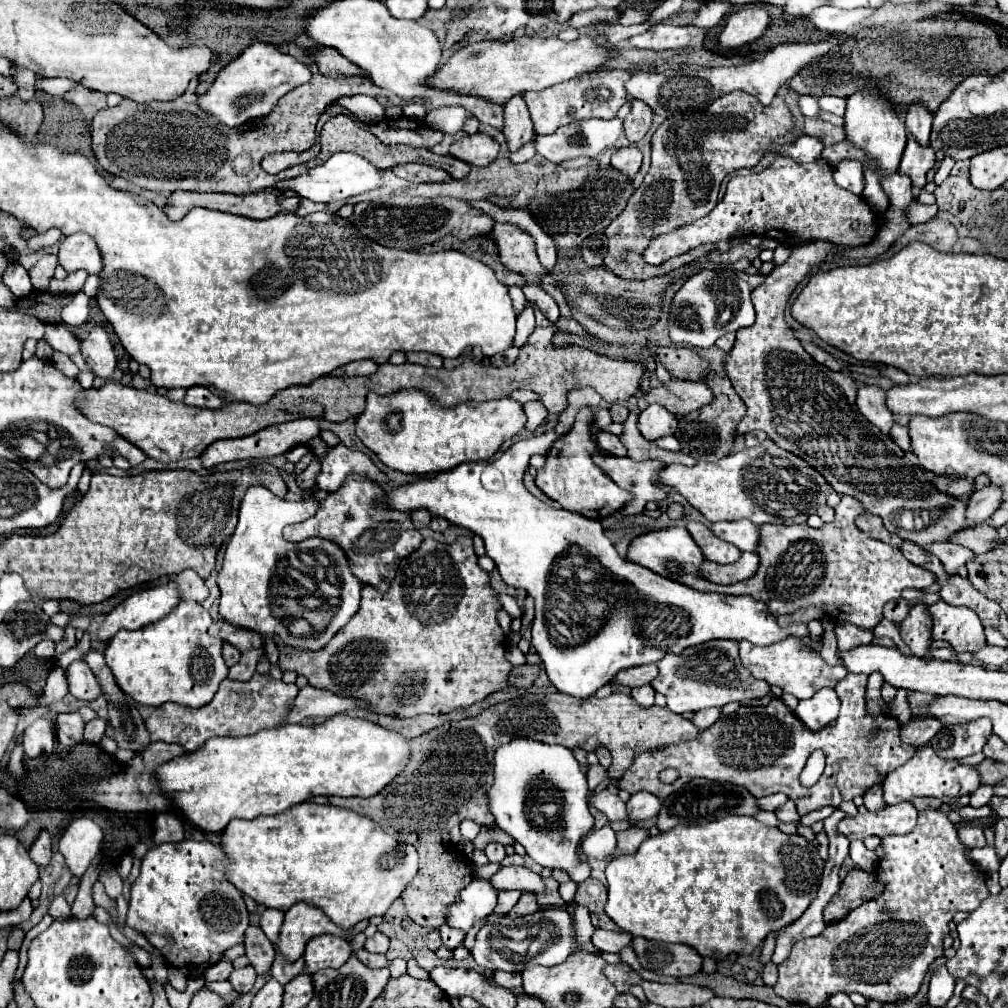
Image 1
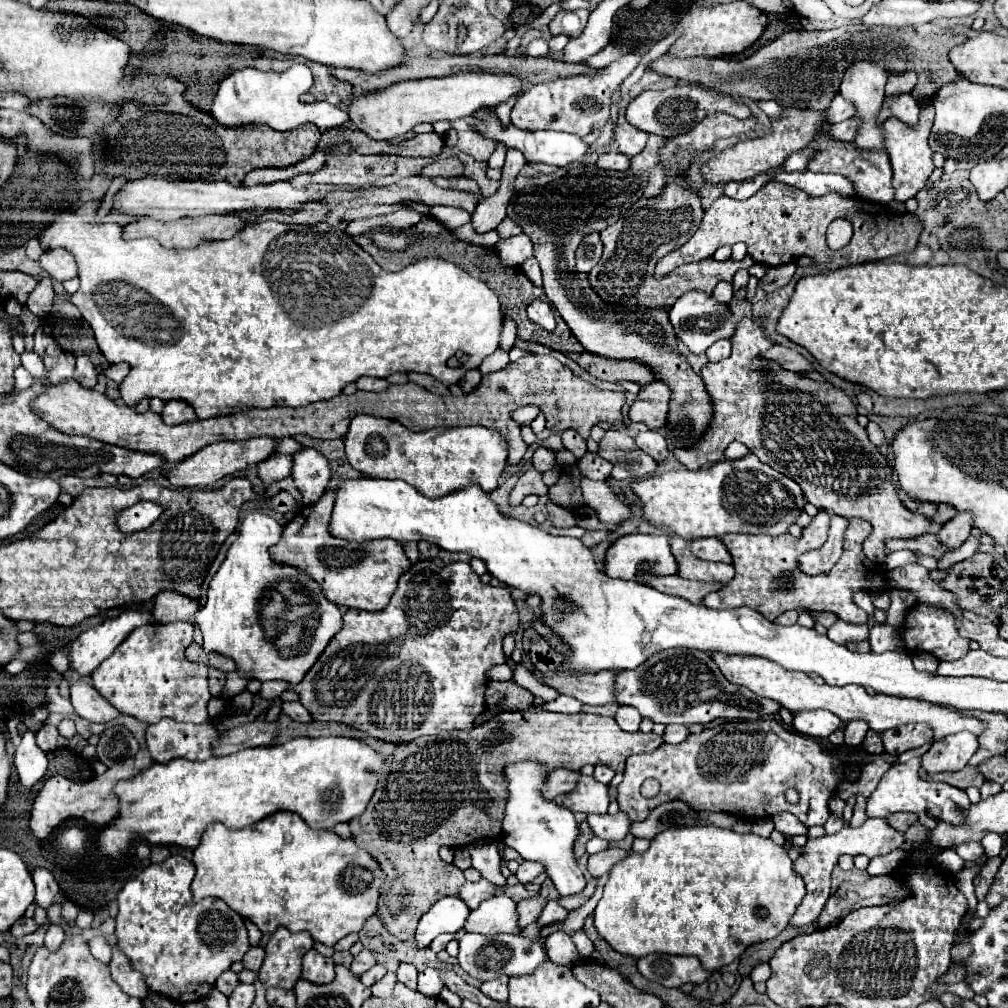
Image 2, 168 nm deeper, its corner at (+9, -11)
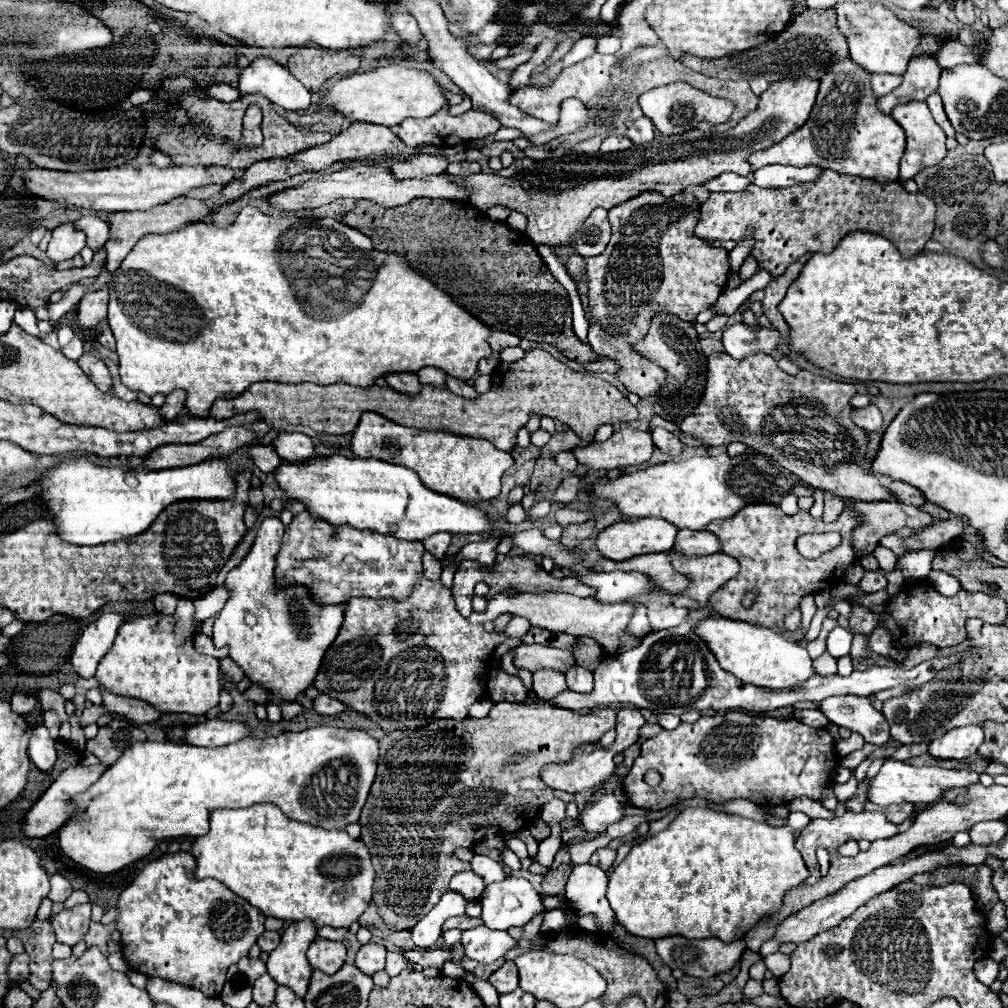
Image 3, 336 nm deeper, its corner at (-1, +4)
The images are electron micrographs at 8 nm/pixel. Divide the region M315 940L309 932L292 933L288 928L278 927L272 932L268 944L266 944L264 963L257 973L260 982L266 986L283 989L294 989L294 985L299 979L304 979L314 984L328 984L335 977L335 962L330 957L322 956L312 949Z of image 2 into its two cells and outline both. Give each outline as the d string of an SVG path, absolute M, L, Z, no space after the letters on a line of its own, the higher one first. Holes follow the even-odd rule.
M278 927L272 932L268 944L266 944L264 963L257 973L260 982L266 986L278 987L283 989L294 989L296 982L301 979L301 960L308 950L312 949L315 940L310 936L309 932L292 933L288 928Z
M314 949L308 950L301 960L301 979L314 984L328 984L335 977L335 962Z

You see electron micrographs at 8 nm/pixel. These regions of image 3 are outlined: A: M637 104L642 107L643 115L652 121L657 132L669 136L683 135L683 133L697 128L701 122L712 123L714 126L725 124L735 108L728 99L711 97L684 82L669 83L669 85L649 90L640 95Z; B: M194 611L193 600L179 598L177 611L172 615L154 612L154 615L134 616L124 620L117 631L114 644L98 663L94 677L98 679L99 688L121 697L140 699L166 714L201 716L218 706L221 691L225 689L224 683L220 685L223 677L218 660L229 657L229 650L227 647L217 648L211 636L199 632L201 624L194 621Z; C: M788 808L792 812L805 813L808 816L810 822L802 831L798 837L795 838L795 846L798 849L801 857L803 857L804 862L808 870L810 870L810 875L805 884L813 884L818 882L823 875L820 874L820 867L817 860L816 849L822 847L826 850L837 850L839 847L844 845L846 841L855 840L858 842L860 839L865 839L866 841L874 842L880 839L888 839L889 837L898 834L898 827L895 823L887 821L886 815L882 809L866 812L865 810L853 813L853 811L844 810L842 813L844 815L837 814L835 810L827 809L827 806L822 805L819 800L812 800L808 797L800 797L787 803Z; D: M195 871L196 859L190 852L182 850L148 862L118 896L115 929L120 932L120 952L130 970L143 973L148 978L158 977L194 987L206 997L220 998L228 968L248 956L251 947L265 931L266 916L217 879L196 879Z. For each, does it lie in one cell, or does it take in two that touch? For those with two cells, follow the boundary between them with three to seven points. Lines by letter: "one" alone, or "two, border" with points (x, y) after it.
A: one
B: two, border (198, 631), (194, 635), (193, 648), (202, 654), (219, 659)
C: two, border (837, 814), (832, 818), (816, 817), (811, 819)
D: one

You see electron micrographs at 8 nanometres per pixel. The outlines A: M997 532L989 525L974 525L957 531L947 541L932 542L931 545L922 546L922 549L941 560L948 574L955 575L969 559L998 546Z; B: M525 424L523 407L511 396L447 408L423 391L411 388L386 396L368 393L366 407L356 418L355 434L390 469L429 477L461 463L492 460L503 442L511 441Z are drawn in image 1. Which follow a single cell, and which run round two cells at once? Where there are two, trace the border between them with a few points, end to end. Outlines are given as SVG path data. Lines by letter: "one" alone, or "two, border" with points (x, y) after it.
A: two, border (948, 541), (961, 544), (976, 554)
B: one

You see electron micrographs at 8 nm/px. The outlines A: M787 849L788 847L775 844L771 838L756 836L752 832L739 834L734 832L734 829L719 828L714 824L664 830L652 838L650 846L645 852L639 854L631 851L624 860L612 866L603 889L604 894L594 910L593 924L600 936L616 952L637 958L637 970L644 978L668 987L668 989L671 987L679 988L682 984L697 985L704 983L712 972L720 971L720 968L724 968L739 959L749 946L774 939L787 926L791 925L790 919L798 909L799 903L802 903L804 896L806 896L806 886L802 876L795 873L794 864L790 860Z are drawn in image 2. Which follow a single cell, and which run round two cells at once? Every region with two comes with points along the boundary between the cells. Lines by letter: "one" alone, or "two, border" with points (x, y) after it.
A: two, border (637, 959), (654, 952), (694, 956), (707, 971), (711, 972)

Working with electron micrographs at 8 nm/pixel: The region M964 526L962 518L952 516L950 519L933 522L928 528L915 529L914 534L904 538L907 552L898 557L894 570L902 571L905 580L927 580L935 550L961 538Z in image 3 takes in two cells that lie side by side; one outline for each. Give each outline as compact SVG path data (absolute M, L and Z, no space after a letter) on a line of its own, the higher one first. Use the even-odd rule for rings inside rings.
M952 516L950 519L938 520L928 528L915 529L914 534L904 538L907 552L938 550L956 538L961 538L965 522L962 518Z
M935 550L906 552L902 557L898 557L896 564L894 564L894 570L902 571L905 580L927 580L932 570L934 555Z

